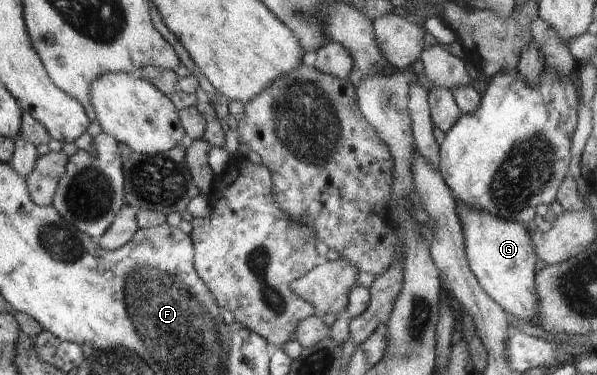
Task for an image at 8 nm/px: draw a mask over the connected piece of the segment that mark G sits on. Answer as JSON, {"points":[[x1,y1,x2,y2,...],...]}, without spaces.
{"points":[[457,203,456,209,464,235,466,259,482,289,505,313,528,322,534,320,539,309,535,280,540,264,531,243,532,227,504,220,490,211,480,211,464,203]]}

